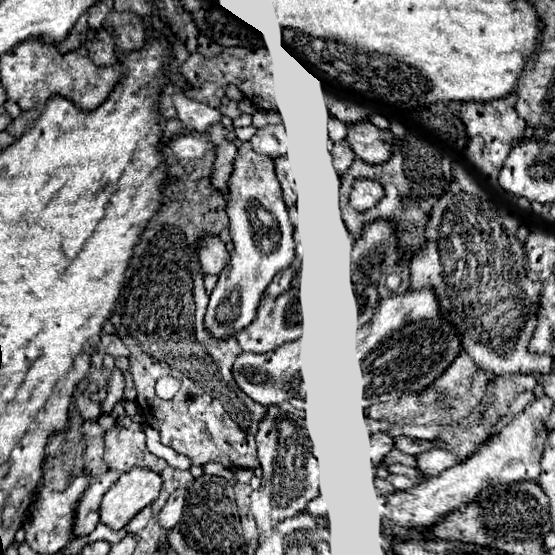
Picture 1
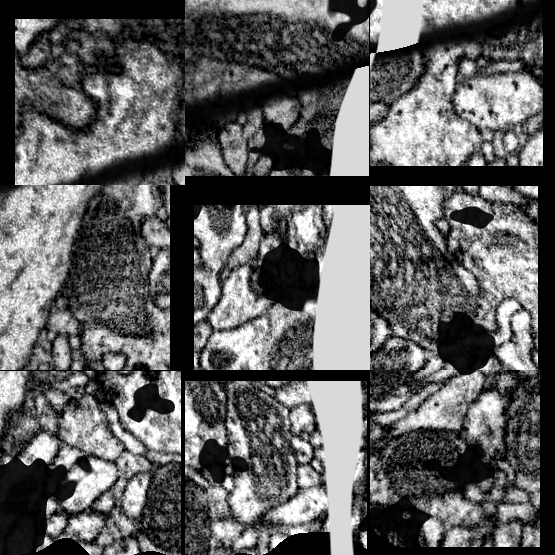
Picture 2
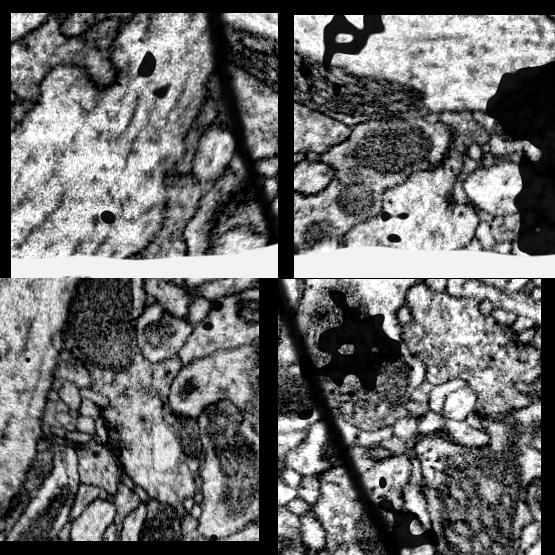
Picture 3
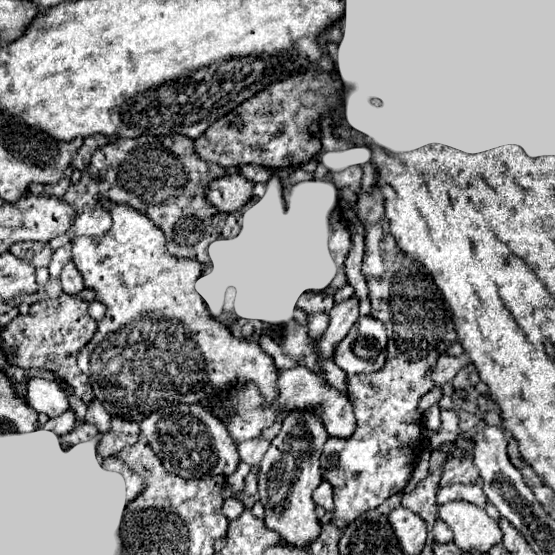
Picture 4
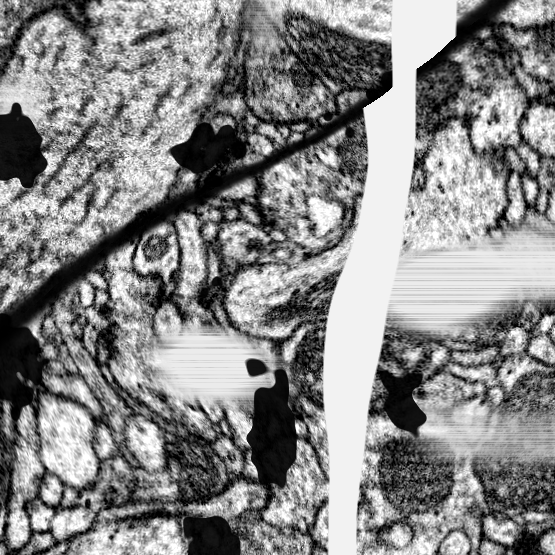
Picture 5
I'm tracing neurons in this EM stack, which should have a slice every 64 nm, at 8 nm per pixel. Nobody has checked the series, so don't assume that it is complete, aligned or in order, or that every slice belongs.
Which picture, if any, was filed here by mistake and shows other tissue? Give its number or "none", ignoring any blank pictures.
none

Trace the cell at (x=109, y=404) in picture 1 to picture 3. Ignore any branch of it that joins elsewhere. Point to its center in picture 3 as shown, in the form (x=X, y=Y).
(x=70, y=394)

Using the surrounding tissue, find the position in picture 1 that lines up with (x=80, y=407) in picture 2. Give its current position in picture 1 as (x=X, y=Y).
(x=123, y=430)

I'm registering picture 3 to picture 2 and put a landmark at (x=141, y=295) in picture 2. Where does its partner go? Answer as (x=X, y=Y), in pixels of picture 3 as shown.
(x=134, y=344)

